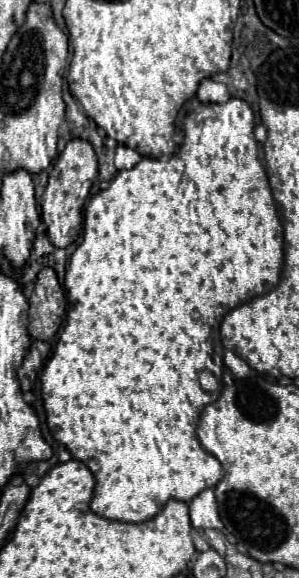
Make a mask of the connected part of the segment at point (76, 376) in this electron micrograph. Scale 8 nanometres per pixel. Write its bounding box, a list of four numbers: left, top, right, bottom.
[41,98,283,522]

